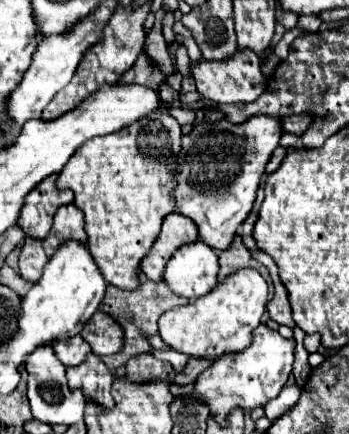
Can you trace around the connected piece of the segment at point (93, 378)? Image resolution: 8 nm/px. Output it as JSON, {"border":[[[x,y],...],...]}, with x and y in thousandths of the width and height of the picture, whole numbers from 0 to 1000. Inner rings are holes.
{"border":[[[258,813],[252,827],[235,841],[195,846],[189,864],[195,864],[195,892],[206,901],[229,896],[252,924],[292,933],[304,942],[327,938],[327,919],[321,919],[321,906],[315,906],[327,864],[287,832],[281,818]]]}

